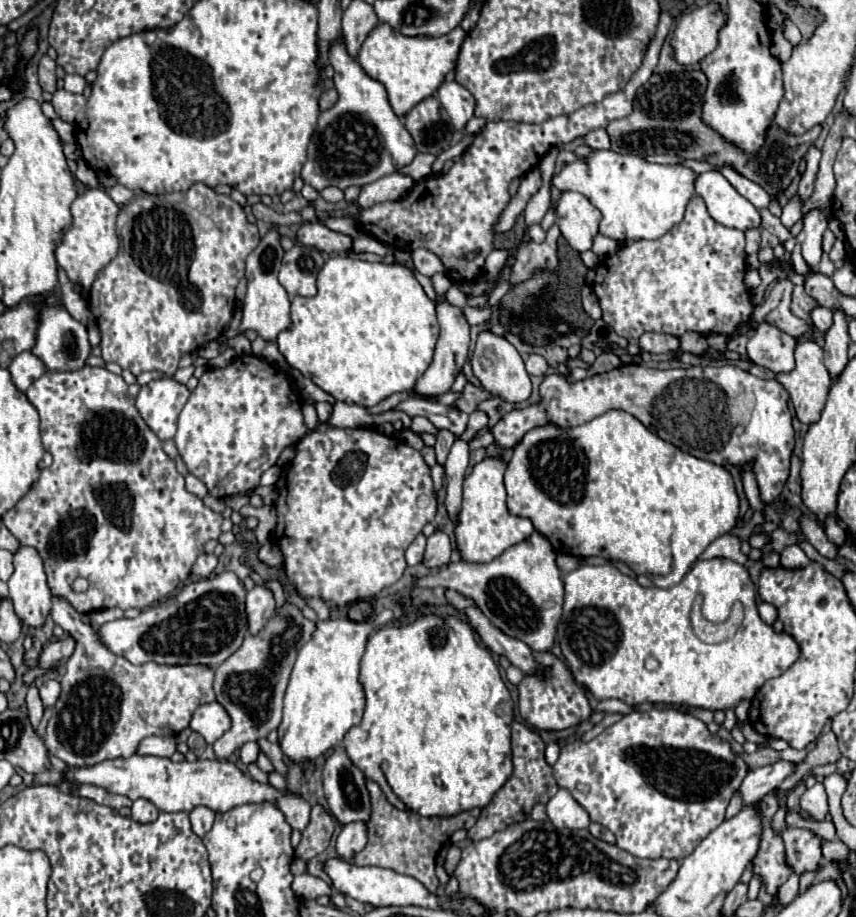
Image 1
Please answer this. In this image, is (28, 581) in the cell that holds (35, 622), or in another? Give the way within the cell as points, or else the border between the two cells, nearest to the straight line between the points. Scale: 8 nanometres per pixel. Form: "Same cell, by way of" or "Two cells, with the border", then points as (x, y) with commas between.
Same cell, by way of (36, 618)

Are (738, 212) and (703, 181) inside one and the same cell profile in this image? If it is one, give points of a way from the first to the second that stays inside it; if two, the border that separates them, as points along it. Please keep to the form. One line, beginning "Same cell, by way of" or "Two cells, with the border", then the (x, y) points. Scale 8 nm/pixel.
Same cell, by way of (718, 183)

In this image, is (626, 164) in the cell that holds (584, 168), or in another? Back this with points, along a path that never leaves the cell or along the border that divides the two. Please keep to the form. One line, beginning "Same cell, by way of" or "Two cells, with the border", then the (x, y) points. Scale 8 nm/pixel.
Same cell, by way of (585, 184), (633, 174)

